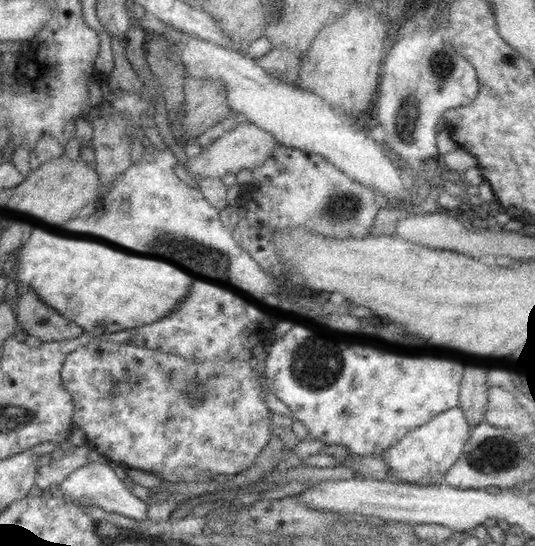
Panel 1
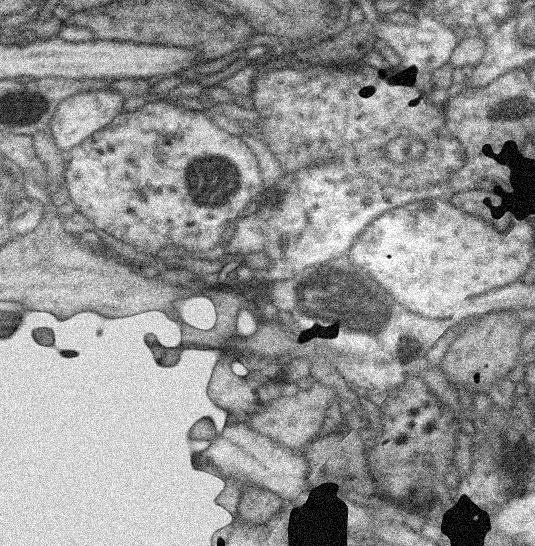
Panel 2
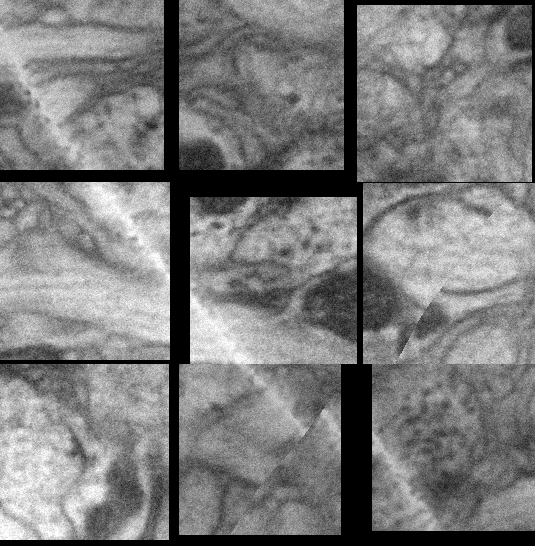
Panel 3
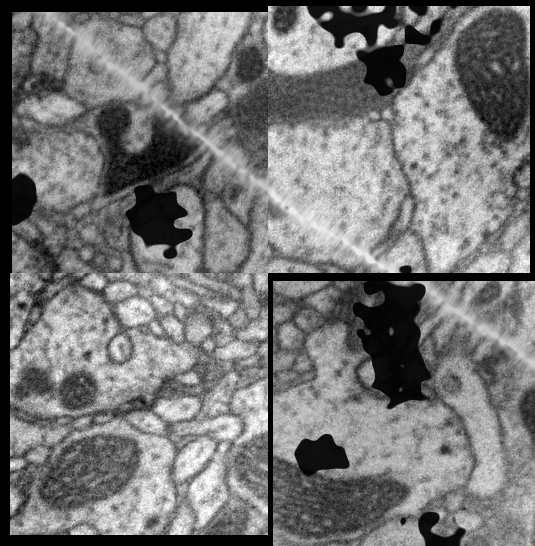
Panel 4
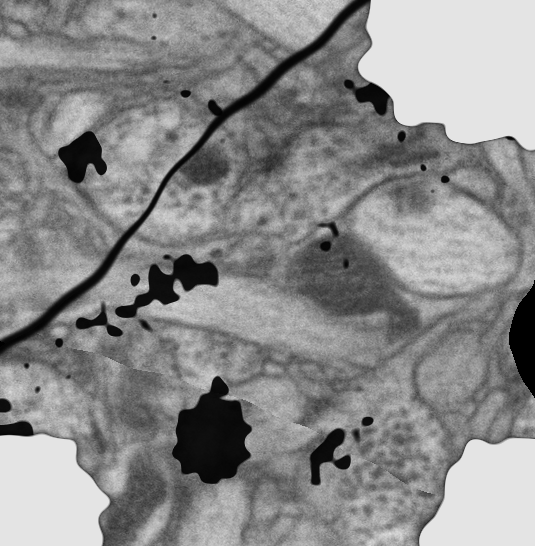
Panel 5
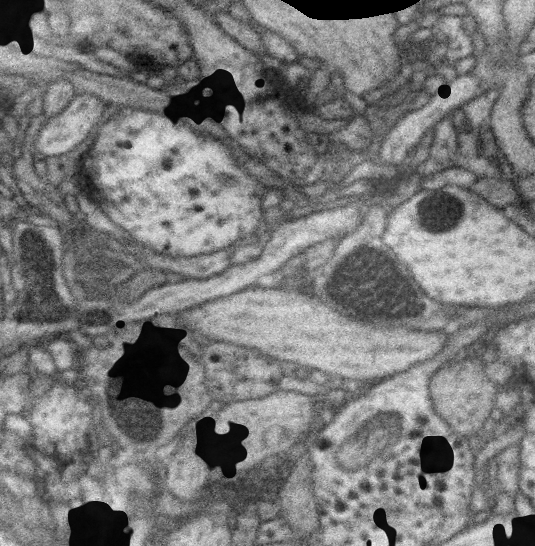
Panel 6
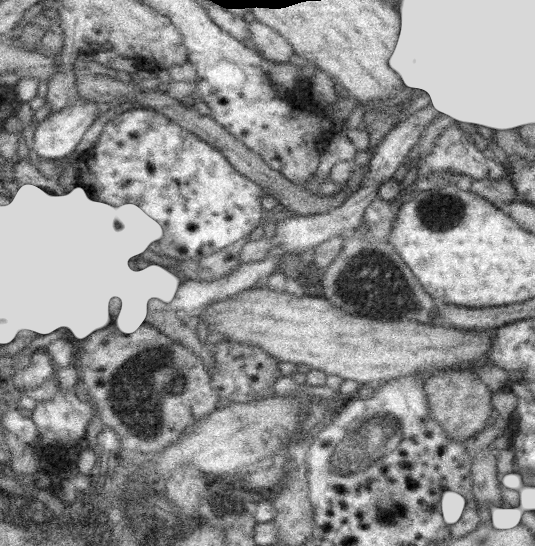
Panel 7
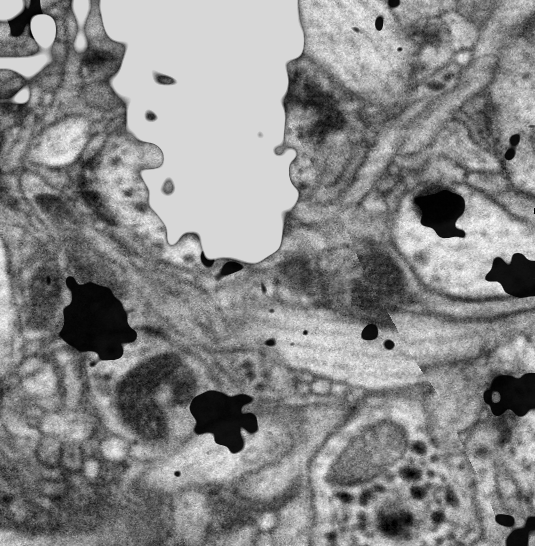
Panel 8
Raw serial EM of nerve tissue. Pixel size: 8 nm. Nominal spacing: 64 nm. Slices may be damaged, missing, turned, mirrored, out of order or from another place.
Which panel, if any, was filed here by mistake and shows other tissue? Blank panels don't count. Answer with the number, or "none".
4

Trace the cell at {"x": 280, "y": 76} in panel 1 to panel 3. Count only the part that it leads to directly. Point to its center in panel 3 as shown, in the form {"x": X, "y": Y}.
{"x": 241, "y": 500}

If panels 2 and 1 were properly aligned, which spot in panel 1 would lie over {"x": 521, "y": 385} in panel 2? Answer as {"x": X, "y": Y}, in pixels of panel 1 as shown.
{"x": 25, "y": 150}

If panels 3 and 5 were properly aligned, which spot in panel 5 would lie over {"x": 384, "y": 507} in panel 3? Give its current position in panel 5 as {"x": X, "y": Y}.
{"x": 367, "y": 528}

